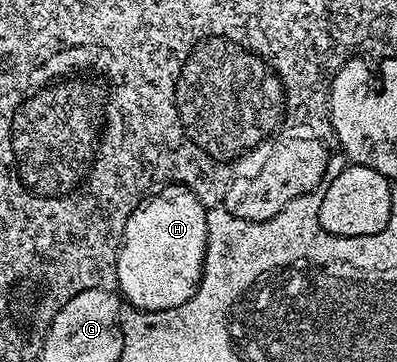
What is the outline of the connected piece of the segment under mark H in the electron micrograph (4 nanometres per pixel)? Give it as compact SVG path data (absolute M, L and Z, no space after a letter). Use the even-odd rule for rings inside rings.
M171 182L157 194L144 199L131 213L120 237L117 276L141 274L147 278L129 278L129 288L117 288L122 299L132 308L143 311L165 311L179 307L196 294L196 288L181 290L177 276L167 274L198 274L203 276L204 256L207 254L210 221L208 209L200 197L187 186ZM159 274L159 276L155 276ZM139 284L139 288L135 288ZM141 284L157 284L153 290Z

